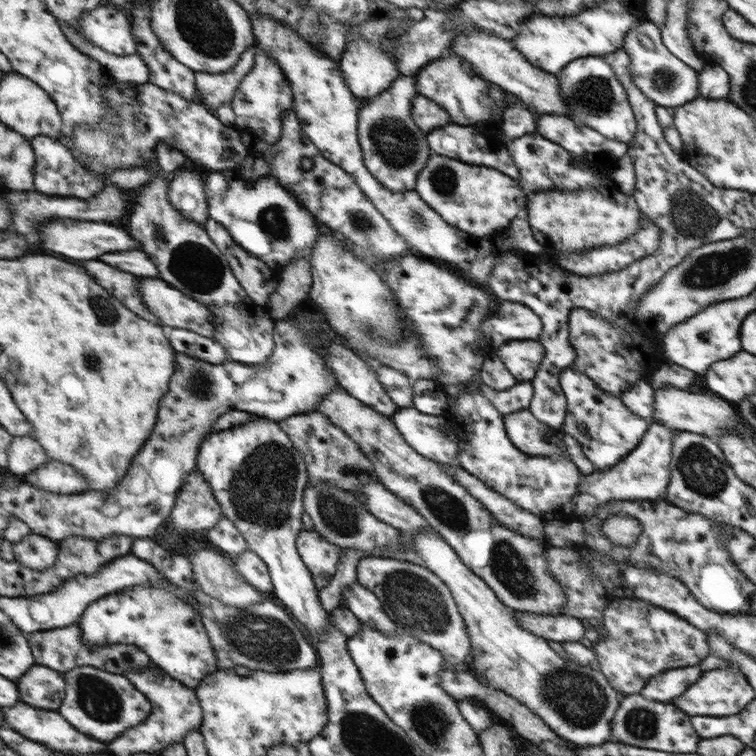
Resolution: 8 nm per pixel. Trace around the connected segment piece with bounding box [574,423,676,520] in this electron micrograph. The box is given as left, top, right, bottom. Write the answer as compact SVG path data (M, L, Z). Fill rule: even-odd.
M651 423L647 435L643 441L628 453L618 465L611 466L606 470L594 470L593 473L584 475L582 478L583 492L575 498L575 517L579 520L592 516L594 508L598 504L612 501L656 501L666 500L666 490L671 479L669 463L673 455L672 440L676 433L674 429L659 423Z

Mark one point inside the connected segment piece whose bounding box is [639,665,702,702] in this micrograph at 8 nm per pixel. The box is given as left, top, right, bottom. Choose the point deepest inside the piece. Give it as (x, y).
(664, 687)

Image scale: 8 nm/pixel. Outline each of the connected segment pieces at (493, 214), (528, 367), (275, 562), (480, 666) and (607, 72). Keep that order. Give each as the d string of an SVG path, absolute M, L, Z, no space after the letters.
M431 153L430 161L419 173L415 191L452 226L478 237L497 236L516 217L521 216L526 208L526 195L517 179L492 167L472 165L436 153Z
M512 340L498 348L498 357L517 382L532 382L535 379L546 357L546 348L538 342Z
M252 416L252 421L229 431L211 432L200 443L196 469L202 471L222 506L223 517L231 519L247 541L248 549L267 564L273 584L272 596L308 630L318 643L327 630L330 612L322 605L314 576L298 551L302 530L302 492L308 471L303 454L280 422Z
M422 531L414 535L414 547L425 567L439 579L443 579L449 587L459 613L465 619L466 629L470 635L472 656L468 660L471 671L479 675L485 683L515 698L520 704L527 706L534 714L538 714L550 725L551 729L574 746L587 747L614 741L612 720L619 710L620 693L607 681L605 674L582 666L574 661L566 661L560 657L544 638L532 634L530 630L515 618L515 613L495 594L483 578L472 570L459 557L458 552L436 531Z
M604 56L582 57L569 62L557 73L557 78L570 103L569 117L579 124L592 127L606 138L629 143L634 140L638 130L638 121L632 109L628 91L615 74L613 67Z

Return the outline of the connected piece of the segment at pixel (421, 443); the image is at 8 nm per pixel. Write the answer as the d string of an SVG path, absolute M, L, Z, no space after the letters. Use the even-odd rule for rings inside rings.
M408 407L399 409L391 420L404 440L424 458L439 464L459 465L456 456L458 447L462 446L460 425L447 414L431 416Z

